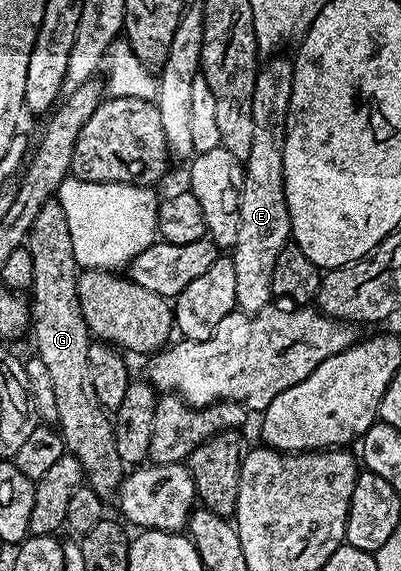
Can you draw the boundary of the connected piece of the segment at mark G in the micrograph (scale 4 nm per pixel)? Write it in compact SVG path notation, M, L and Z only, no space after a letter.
M50 199L39 207L29 231L27 248L33 266L31 290L31 334L37 340L36 356L47 363L51 383L55 391L57 408L56 424L65 448L81 464L81 472L87 484L103 499L117 492L126 466L115 451L115 435L110 414L100 405L91 383L91 368L88 363L88 347L91 334L83 319L77 295L79 266L71 247L71 227L67 227L67 215L61 202Z

